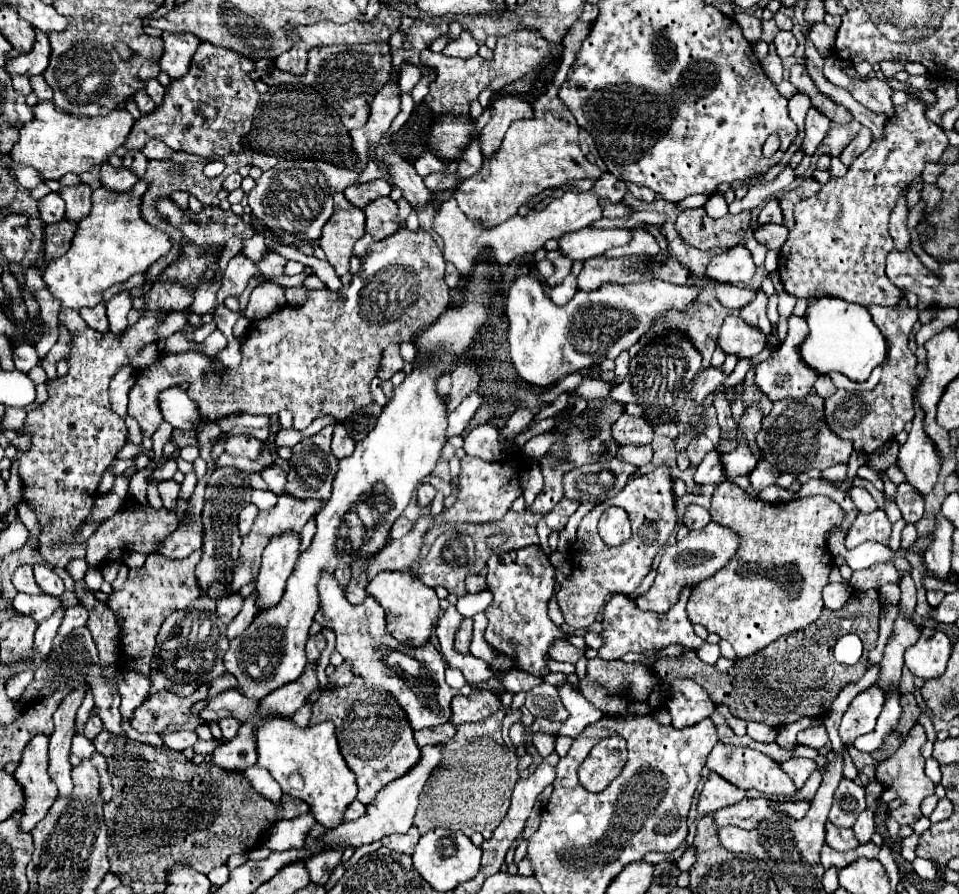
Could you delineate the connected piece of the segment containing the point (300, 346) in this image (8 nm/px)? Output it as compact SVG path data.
M399 229L367 249L367 253L361 257L359 277L355 275L347 287L341 287L339 291L313 289L303 305L287 305L269 317L251 323L241 345L243 361L237 369L225 369L217 359L209 359L197 351L159 357L153 365L139 371L137 381L129 391L129 417L139 421L145 437L151 437L163 421L157 393L161 389L173 387L175 383L189 383L187 391L191 399L197 401L203 421L219 421L233 413L277 415L283 409L293 413L295 429L307 429L311 421L323 415L331 415L337 421L343 421L357 409L373 403L371 381L379 369L385 347L389 343L415 341L419 331L423 333L423 329L431 327L437 317L449 309L451 295L443 273L445 261L441 249L435 245L429 233L421 229Z

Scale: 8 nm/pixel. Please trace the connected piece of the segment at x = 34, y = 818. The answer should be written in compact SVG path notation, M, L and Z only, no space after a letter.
M35 735L25 747L23 757L13 773L25 795L19 829L27 833L45 817L45 813L57 799L55 783L47 773L47 745L49 737Z

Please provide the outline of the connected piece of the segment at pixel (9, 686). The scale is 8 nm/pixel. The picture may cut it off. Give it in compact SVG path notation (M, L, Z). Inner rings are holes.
M25 671L10 679L6 684L6 693L12 701L17 701L27 685L32 681L34 673Z

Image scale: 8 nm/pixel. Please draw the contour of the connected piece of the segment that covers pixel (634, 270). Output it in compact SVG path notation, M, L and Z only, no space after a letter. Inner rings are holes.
M659 253L655 257L615 257L615 259L591 257L591 259L585 261L581 273L577 275L577 289L591 291L591 289L599 289L599 285L603 285L603 283L629 285L629 283L639 283L639 281L645 281L645 279L661 279L661 281L667 281L667 283L685 285L689 277L691 277L691 271L687 267L683 267L677 261L677 257L673 257L669 253Z

